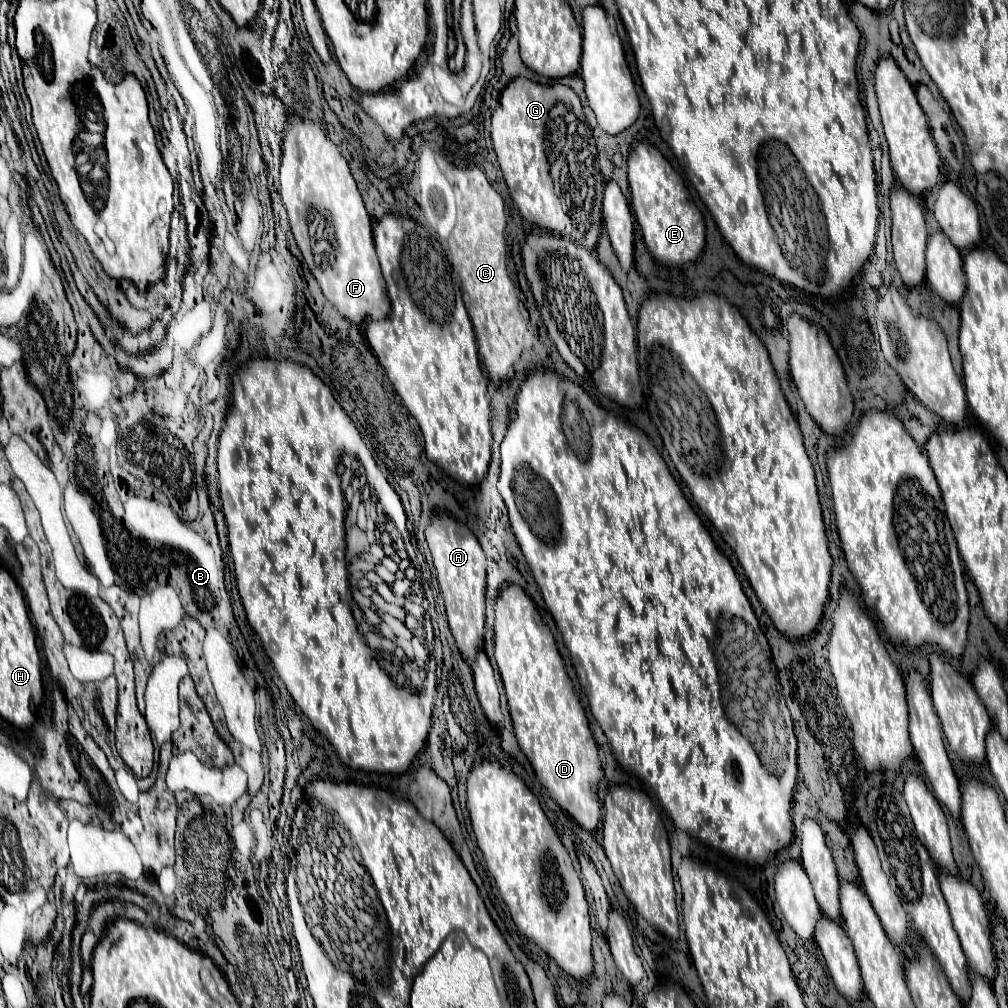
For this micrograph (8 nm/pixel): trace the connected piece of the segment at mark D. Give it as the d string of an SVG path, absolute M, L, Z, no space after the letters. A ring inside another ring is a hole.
M516 584L506 586L498 594L494 634L494 656L502 674L514 734L522 752L530 760L536 778L548 790L550 798L584 830L596 832L602 810L596 794L602 776L598 746L590 732L584 708L574 694L552 632L542 622L534 602Z

